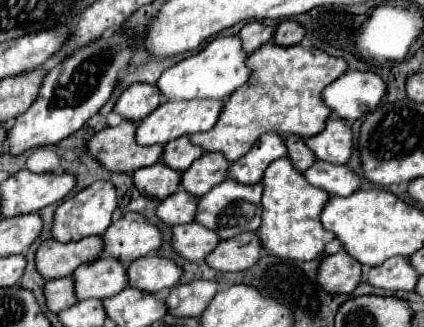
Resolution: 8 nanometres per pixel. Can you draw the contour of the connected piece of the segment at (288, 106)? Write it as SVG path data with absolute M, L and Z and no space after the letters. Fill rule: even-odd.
M265 43L247 59L247 67L251 69L249 81L237 89L223 105L223 111L211 131L191 135L191 143L201 147L205 153L223 153L229 163L237 161L249 147L263 135L263 133L277 133L277 135L299 135L299 137L313 137L325 127L325 119L329 117L329 109L321 103L321 91L341 77L347 69L347 63L339 57L331 57L321 49L307 49L301 45L293 47L279 47L273 43Z

